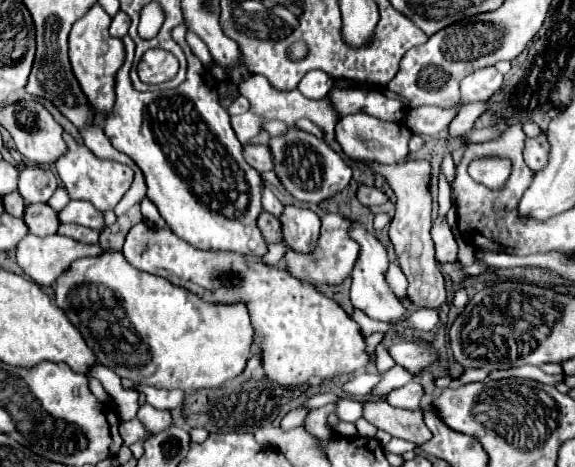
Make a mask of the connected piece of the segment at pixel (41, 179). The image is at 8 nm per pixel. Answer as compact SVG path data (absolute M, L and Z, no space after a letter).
M23 167L19 171L19 185L17 185L19 195L23 199L35 197L35 199L25 199L27 203L45 203L55 189L57 189L57 179L49 169Z

